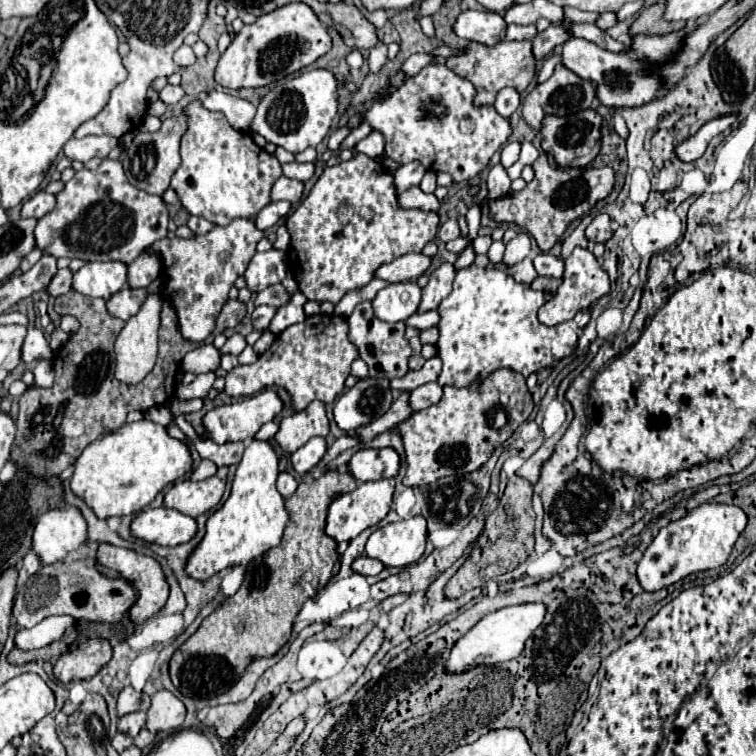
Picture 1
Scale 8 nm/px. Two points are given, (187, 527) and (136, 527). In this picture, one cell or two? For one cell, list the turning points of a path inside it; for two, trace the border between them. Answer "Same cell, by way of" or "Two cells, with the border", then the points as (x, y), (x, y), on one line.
Same cell, by way of (173, 522)

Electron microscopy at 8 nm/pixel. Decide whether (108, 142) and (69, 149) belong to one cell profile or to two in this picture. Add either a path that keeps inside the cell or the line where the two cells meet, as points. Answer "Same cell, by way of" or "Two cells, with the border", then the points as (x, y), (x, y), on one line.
Same cell, by way of (88, 149)

